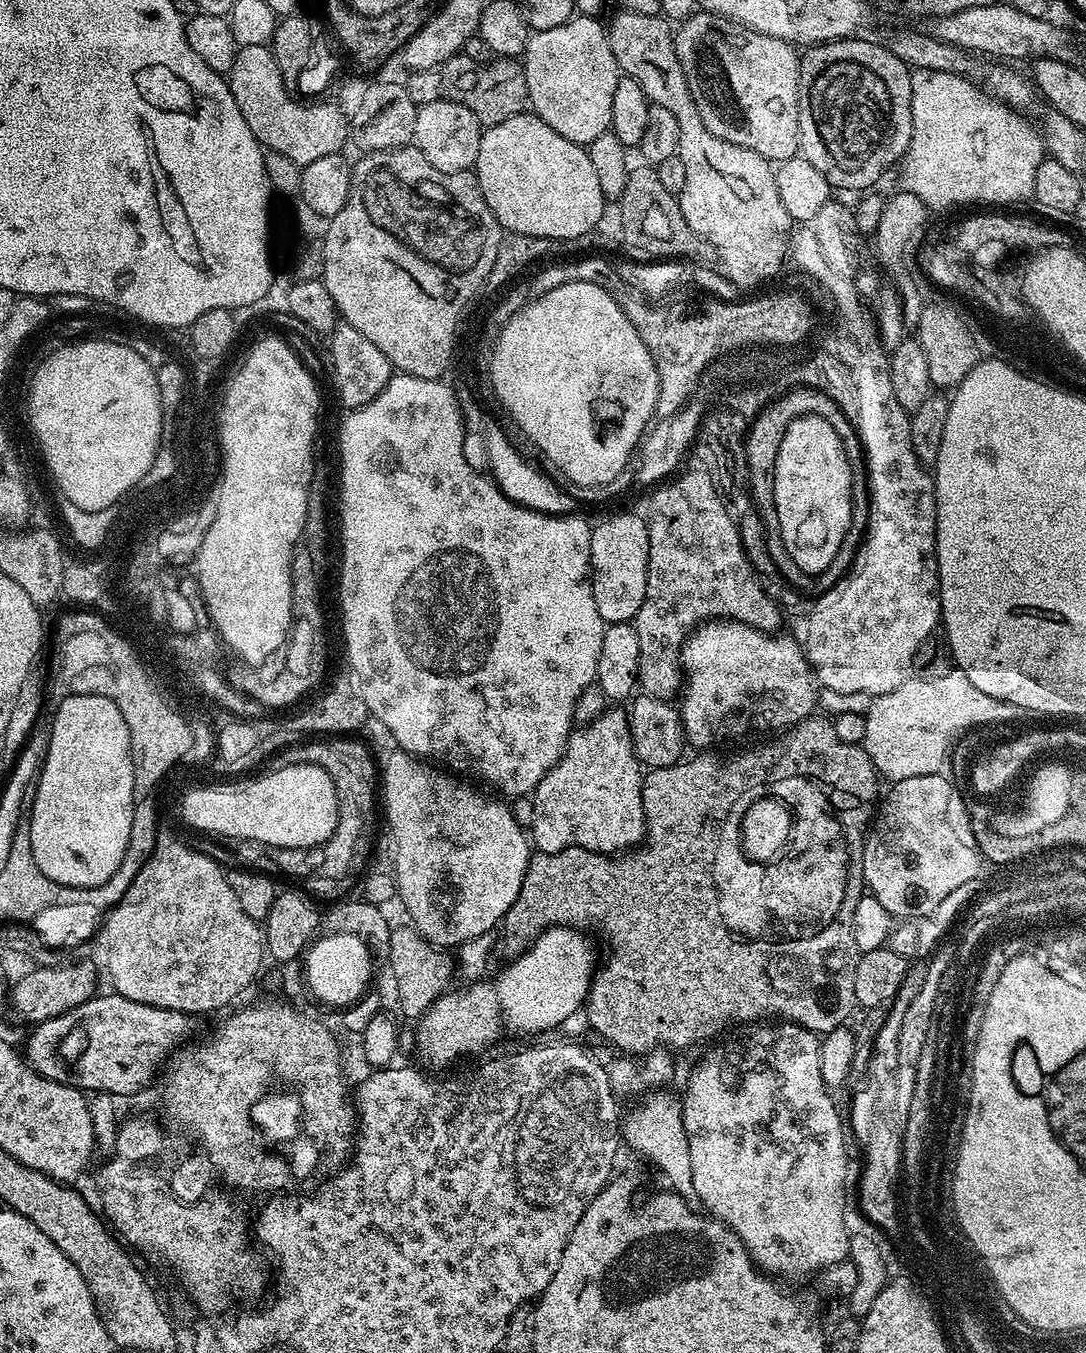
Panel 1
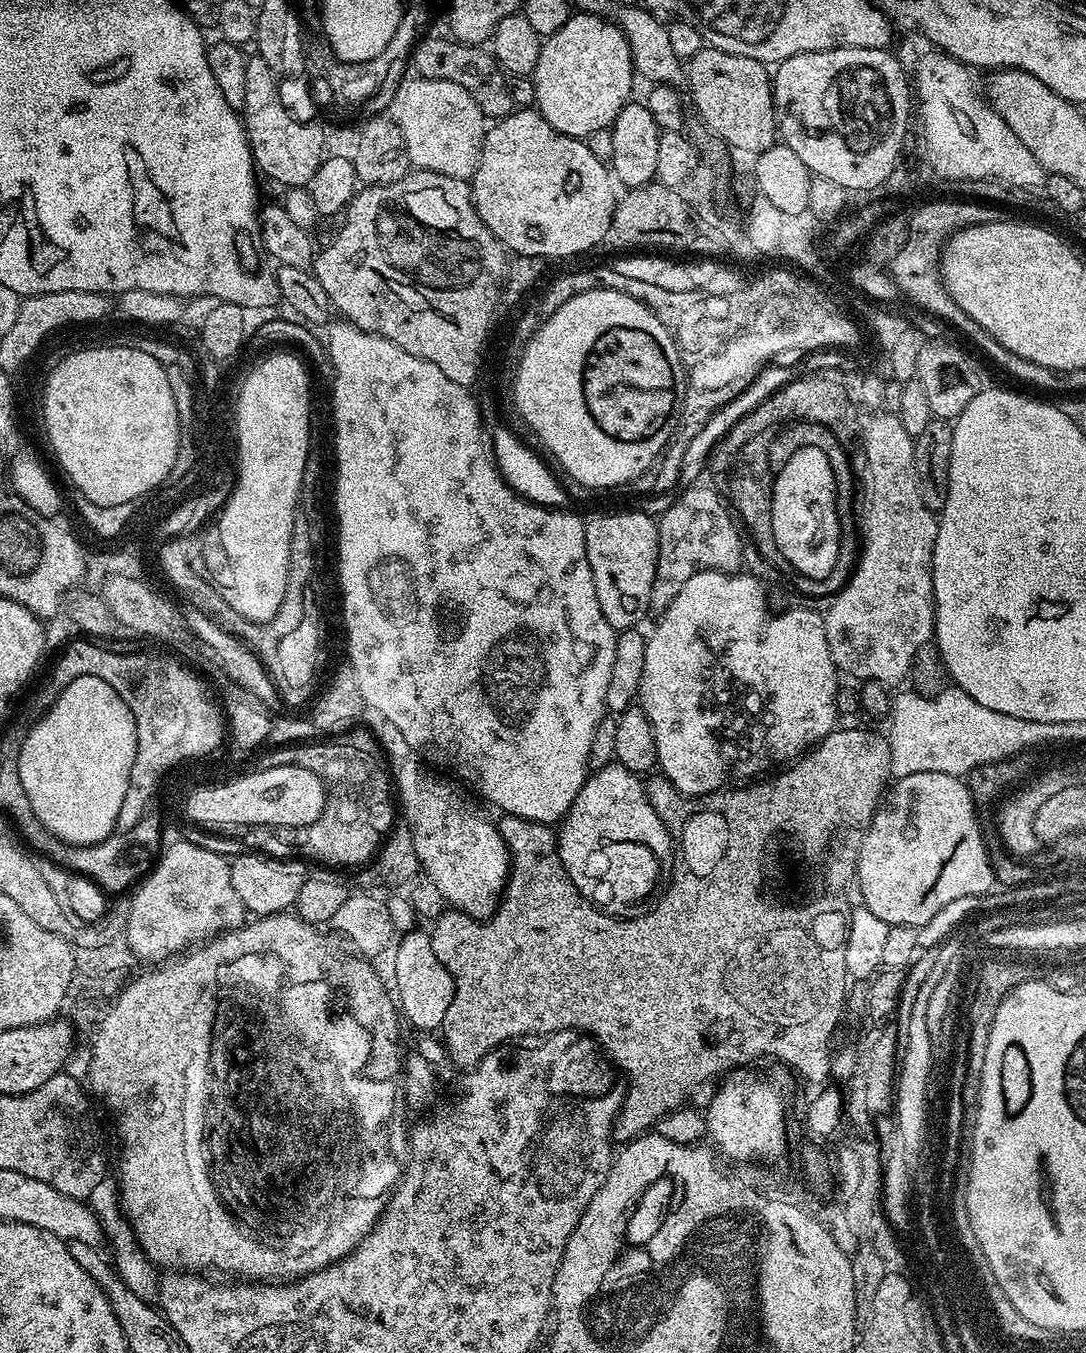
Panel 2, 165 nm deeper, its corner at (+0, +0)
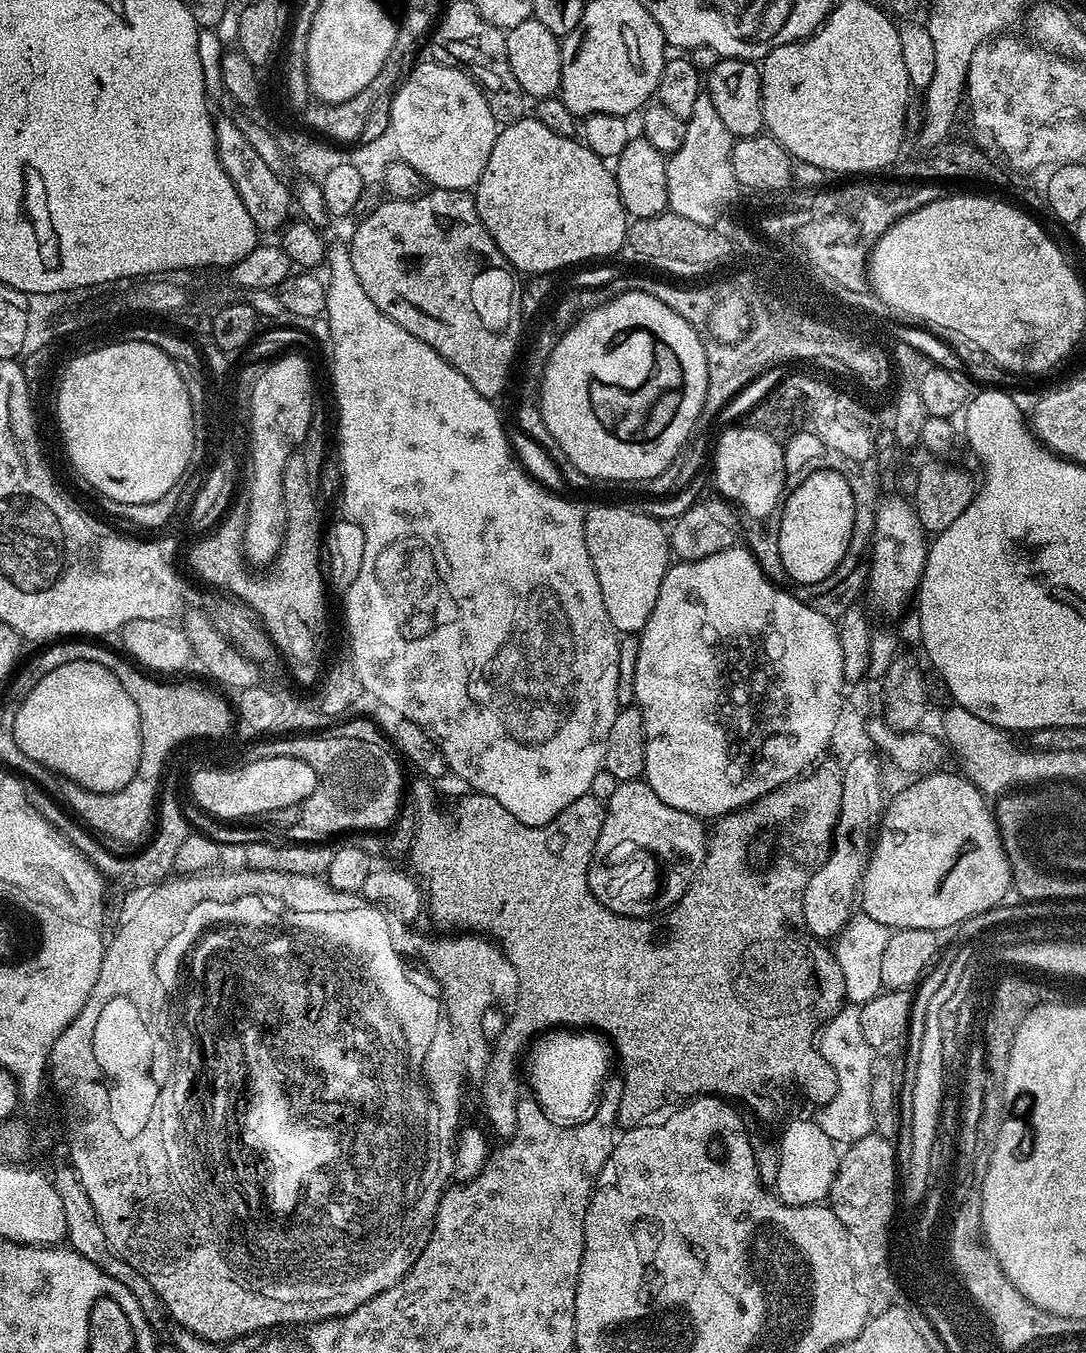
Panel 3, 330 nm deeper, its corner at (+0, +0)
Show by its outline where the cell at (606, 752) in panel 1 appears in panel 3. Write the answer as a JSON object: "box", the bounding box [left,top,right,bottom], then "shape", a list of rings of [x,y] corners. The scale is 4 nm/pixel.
{"box":[588,779,710,918],"shape":[[[643,779],[617,783],[617,790],[606,800],[606,806],[608,813],[605,816],[603,813],[596,834],[596,848],[592,852],[592,865],[588,867],[588,881],[594,898],[616,916],[652,918],[655,912],[667,913],[704,866],[710,839],[709,829],[704,829],[705,821],[666,805]]]}

